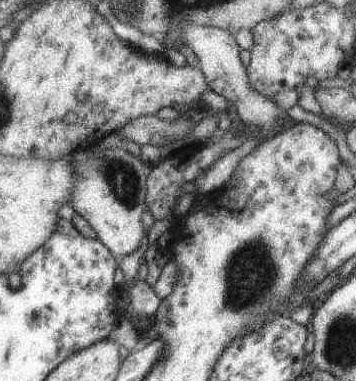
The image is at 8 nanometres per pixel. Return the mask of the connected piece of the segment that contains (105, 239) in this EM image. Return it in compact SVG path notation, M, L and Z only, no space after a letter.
M88 146L80 152L69 154L72 157L72 162L76 165L76 178L74 181L74 193L71 194L68 205L73 207L75 212L83 215L87 223L98 235L99 241L102 241L103 245L119 260L126 255L130 255L133 251L137 251L143 237L146 235L145 225L141 217L143 217L143 212L146 208L144 201L146 198L146 176L149 164L143 158L127 152L124 146L117 149L105 149L94 154L93 157L88 157L85 151L92 147Z

